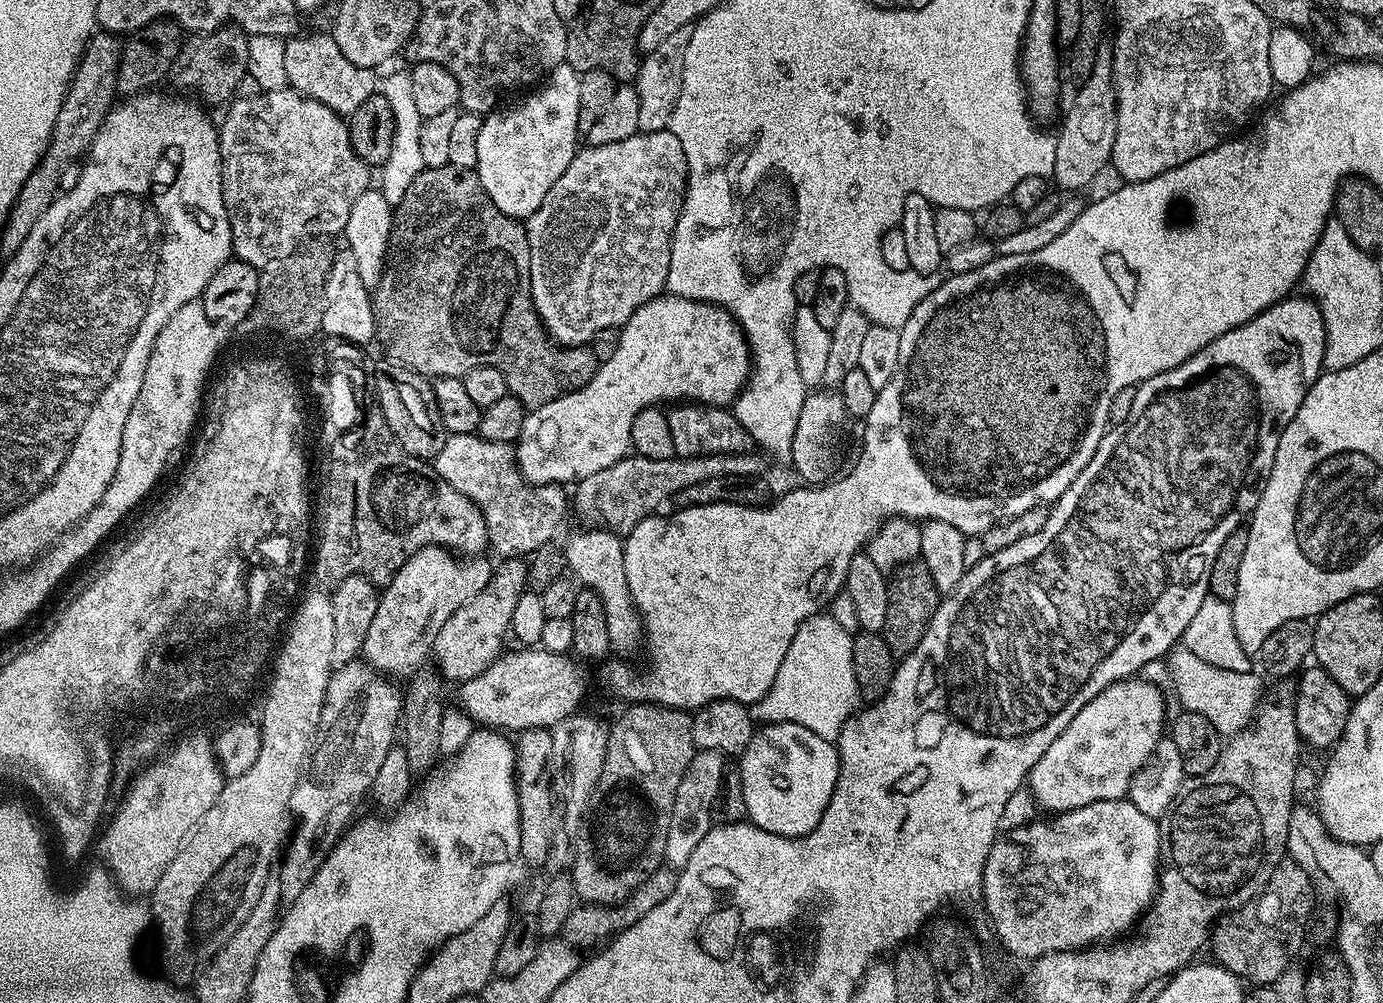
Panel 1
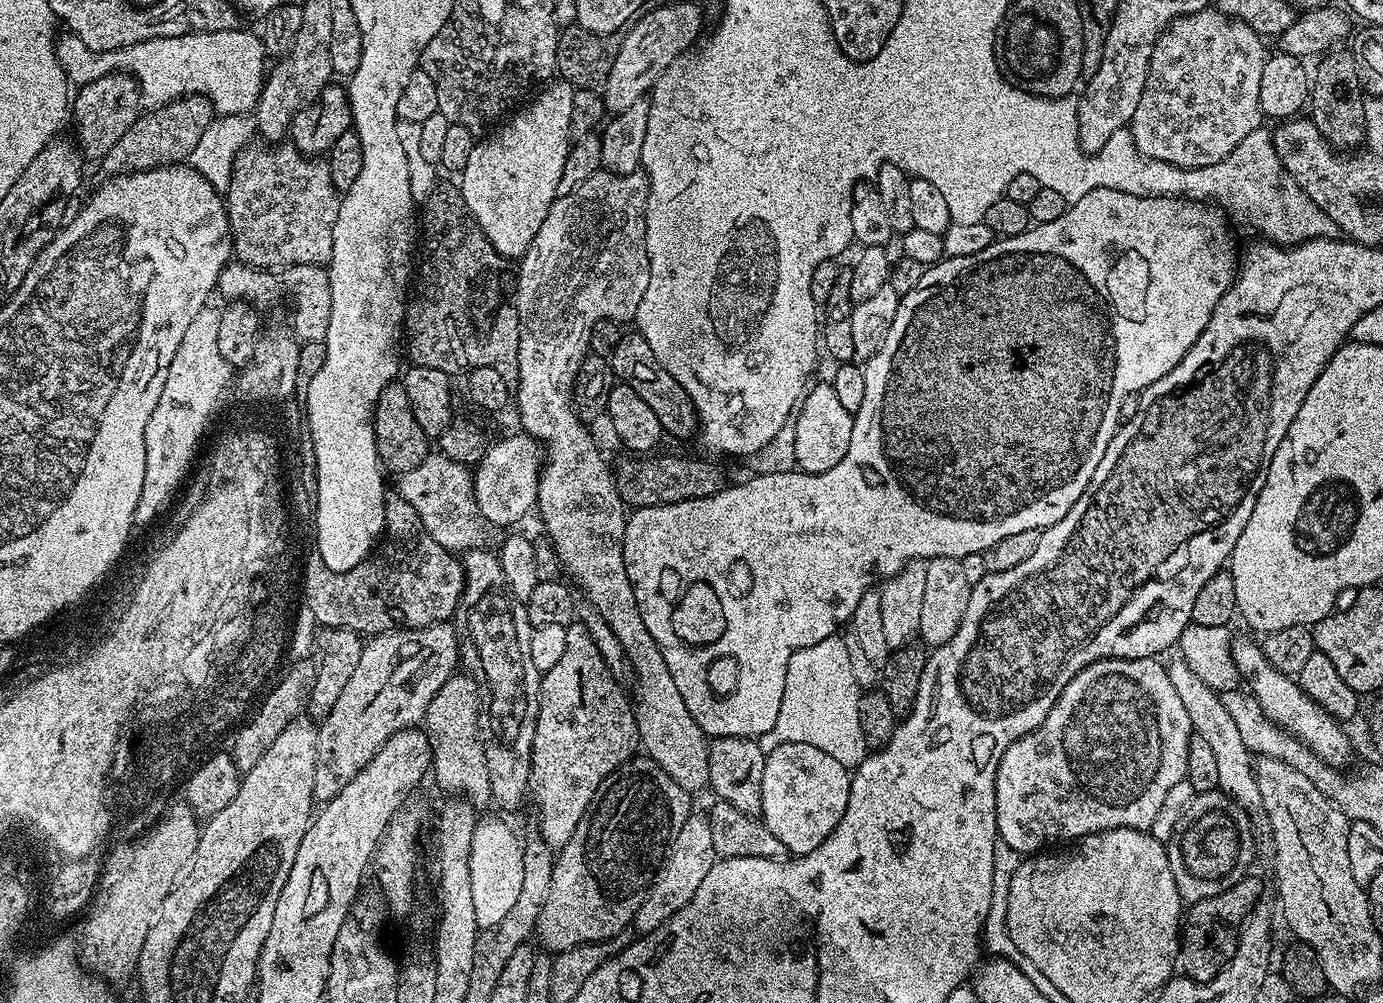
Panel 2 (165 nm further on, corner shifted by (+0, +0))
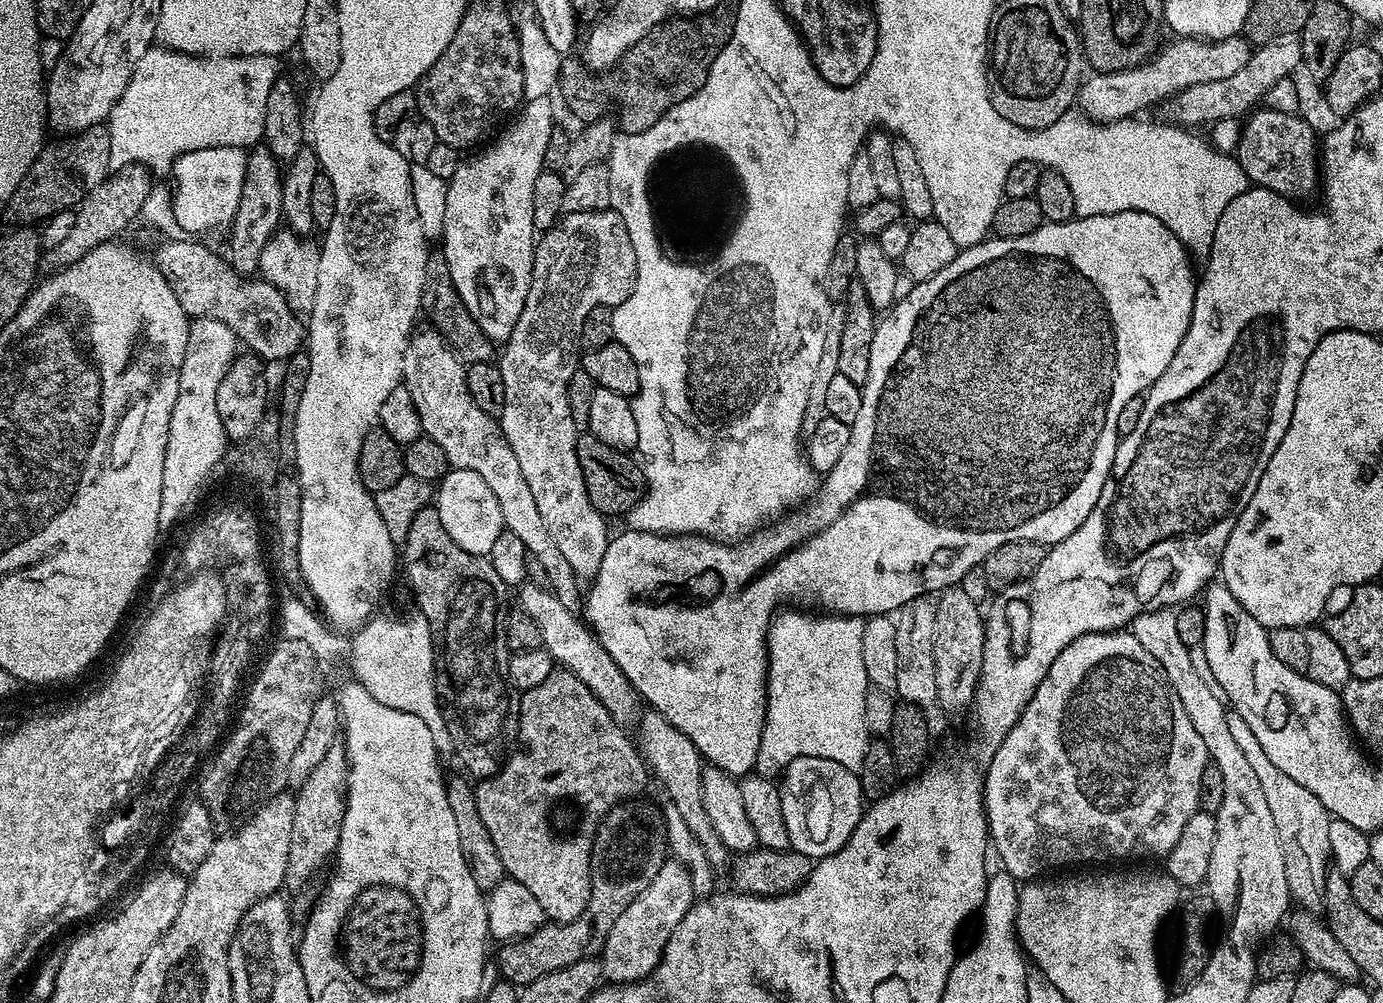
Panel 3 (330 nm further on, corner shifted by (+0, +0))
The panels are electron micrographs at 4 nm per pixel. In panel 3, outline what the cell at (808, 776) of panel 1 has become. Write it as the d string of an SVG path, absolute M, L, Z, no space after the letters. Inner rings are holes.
M803 756L794 758L784 767L778 783L782 798L782 815L786 818L786 830L790 834L790 842L795 851L813 858L829 856L844 845L850 834L854 834L866 801L860 790L859 775L853 769L838 766L838 762L830 762L830 758Z

